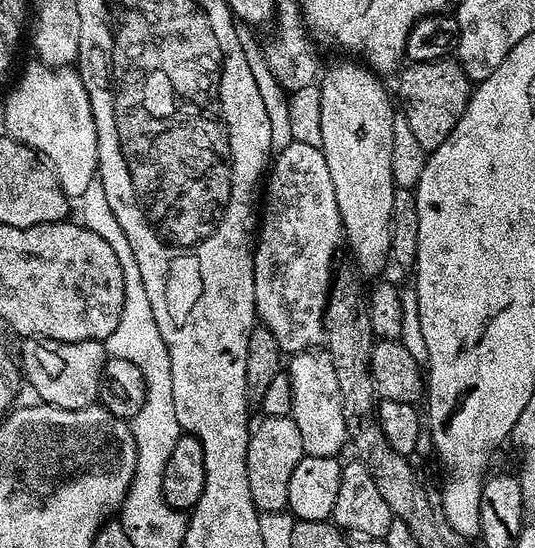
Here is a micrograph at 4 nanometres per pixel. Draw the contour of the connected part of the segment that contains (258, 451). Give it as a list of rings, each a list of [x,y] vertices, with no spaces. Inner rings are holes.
[[[291,416],[286,418],[261,417],[260,427],[253,429],[248,436],[246,452],[246,476],[250,480],[250,496],[256,509],[266,513],[288,510],[290,496],[290,475],[306,457],[302,448],[302,435],[298,424]]]

